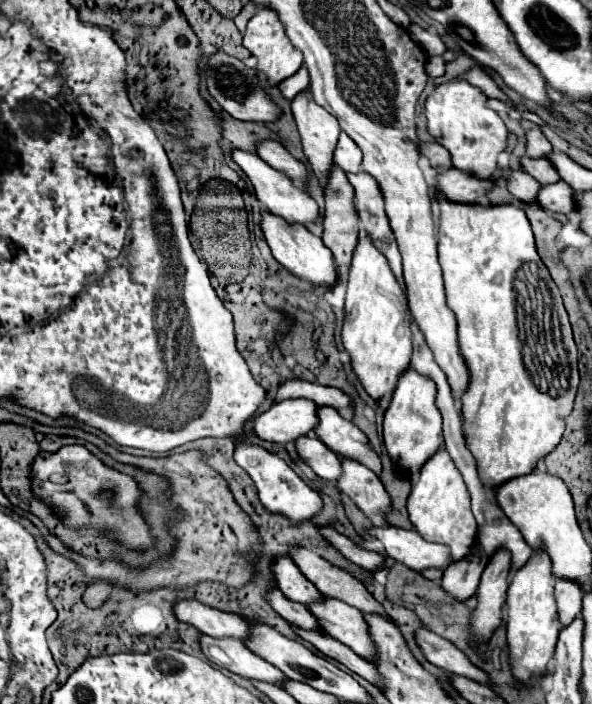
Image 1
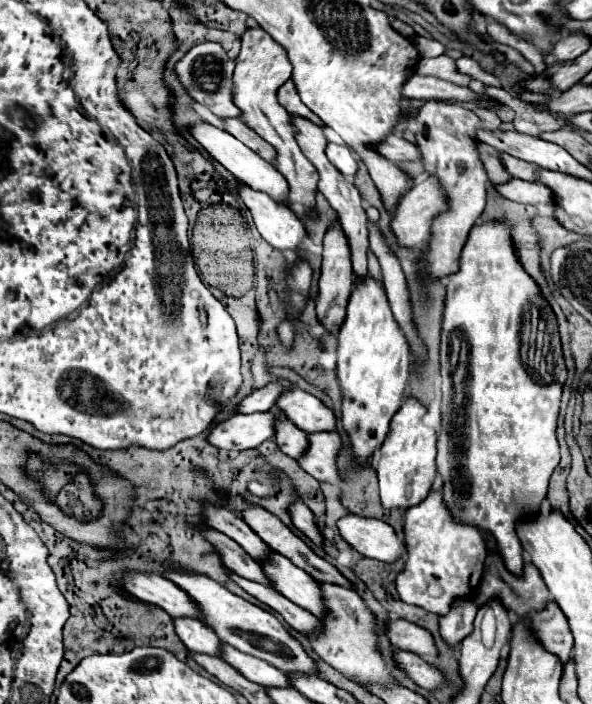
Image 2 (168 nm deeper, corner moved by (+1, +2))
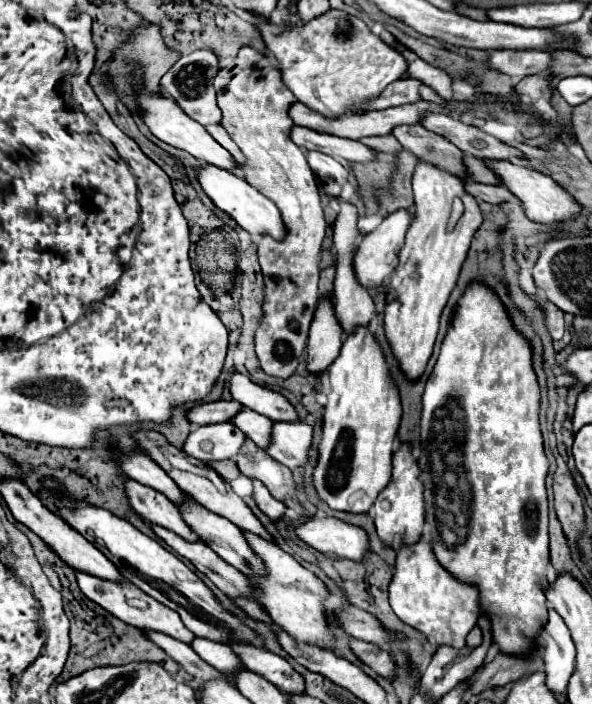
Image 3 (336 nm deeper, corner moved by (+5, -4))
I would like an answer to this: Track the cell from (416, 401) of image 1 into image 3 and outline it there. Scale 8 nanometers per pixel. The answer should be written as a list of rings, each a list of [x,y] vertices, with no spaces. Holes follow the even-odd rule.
[[[401,444],[399,450],[393,454],[393,480],[391,484],[377,496],[377,502],[373,506],[375,514],[375,528],[377,536],[381,538],[383,546],[399,548],[399,546],[411,546],[419,542],[423,534],[423,516],[425,516],[425,502],[423,502],[423,490],[419,480],[419,466],[411,456],[411,446]]]

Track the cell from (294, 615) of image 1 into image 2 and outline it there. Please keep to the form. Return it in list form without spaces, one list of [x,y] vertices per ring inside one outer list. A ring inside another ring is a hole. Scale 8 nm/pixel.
[[[213,530],[207,532],[209,540],[213,540],[213,546],[217,546],[217,552],[221,554],[223,562],[227,564],[229,570],[237,572],[241,578],[247,578],[251,582],[259,582],[265,586],[271,586],[271,580],[265,576],[265,572],[261,572],[261,564],[257,564],[257,560],[253,560],[237,542],[233,542],[229,536]]]

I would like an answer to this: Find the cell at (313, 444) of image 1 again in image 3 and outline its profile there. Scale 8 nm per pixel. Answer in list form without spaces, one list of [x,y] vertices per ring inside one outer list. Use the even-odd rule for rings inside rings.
[[[245,408],[245,410],[239,410],[229,422],[235,424],[259,448],[265,448],[269,444],[269,430],[271,430],[271,420],[269,418]]]

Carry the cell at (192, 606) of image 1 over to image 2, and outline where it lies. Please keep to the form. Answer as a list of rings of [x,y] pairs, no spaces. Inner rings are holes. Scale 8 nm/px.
[[[129,574],[123,578],[125,590],[139,600],[161,606],[171,618],[201,618],[201,608],[195,600],[171,580],[155,574]]]

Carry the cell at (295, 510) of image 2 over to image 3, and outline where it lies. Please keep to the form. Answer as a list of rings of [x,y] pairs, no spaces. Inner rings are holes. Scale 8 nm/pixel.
[[[253,480],[253,500],[257,504],[257,508],[267,514],[271,520],[279,520],[285,514],[285,504],[281,504],[279,500],[275,500],[269,490],[265,488],[263,482]]]

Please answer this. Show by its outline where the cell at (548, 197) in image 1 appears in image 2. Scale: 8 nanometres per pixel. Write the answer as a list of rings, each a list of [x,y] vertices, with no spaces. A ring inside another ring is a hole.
[[[511,180],[509,184],[495,186],[501,196],[521,202],[521,204],[553,204],[553,192],[549,186],[539,182],[525,182],[525,180]]]

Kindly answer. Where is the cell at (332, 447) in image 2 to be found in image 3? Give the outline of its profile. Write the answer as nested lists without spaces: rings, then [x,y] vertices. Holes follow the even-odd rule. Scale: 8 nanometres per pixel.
[[[273,422],[271,440],[265,452],[287,468],[305,466],[313,428],[307,422]]]

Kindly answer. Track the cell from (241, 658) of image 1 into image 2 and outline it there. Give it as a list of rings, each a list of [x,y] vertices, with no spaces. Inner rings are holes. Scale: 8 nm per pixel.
[[[175,618],[175,632],[187,650],[221,658],[223,642],[211,628],[205,626],[205,622],[195,618]]]

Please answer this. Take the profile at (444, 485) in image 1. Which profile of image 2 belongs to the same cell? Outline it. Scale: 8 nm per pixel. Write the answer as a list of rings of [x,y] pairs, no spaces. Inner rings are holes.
[[[433,486],[421,504],[405,512],[405,570],[397,576],[397,592],[407,604],[421,606],[435,614],[447,614],[455,598],[471,596],[481,580],[487,556],[485,540],[477,526],[459,522],[443,500],[443,488]]]

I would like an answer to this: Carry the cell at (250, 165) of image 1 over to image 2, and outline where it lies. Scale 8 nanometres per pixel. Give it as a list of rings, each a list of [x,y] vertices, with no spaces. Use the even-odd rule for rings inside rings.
[[[211,124],[191,126],[191,134],[193,134],[195,140],[197,140],[219,164],[223,164],[239,182],[247,184],[247,186],[253,188],[253,190],[259,190],[259,192],[269,194],[277,204],[287,204],[287,196],[289,196],[287,180],[285,180],[285,176],[283,176],[273,164],[269,164],[267,160],[263,160],[261,156],[257,156],[251,148],[245,148],[245,144],[241,144],[237,138],[229,136],[229,132],[225,132],[225,130],[221,130],[221,128],[215,128],[215,126],[211,126]]]

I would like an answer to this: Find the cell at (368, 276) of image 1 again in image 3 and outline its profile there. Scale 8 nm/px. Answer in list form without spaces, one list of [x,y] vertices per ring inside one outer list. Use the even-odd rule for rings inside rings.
[[[369,328],[345,338],[341,354],[329,366],[329,380],[331,390],[323,410],[323,436],[313,486],[331,510],[367,514],[379,492],[391,482],[391,456],[401,420],[399,394]]]

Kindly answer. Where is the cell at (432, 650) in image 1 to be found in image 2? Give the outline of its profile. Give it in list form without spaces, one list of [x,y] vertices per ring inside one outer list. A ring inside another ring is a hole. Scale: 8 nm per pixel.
[[[401,618],[389,620],[389,632],[387,632],[389,640],[393,646],[413,652],[413,654],[427,654],[427,656],[437,656],[437,646],[433,642],[431,632],[427,632],[425,628],[413,624],[413,622],[405,622]]]

